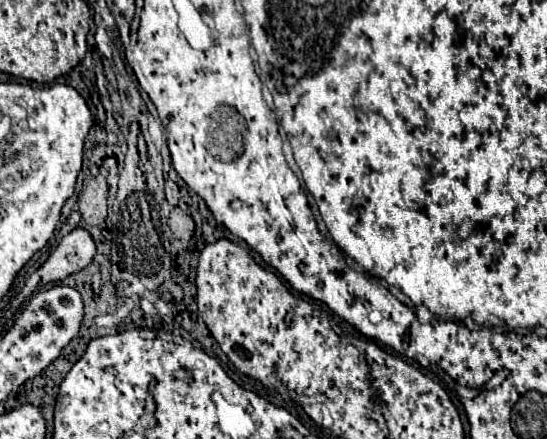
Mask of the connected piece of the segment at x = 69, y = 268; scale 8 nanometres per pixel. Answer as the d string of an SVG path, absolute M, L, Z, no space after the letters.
M76 227L58 243L58 247L46 259L46 263L26 279L24 287L38 289L48 283L62 281L68 275L88 267L94 259L94 253L96 245L92 235L84 227Z

